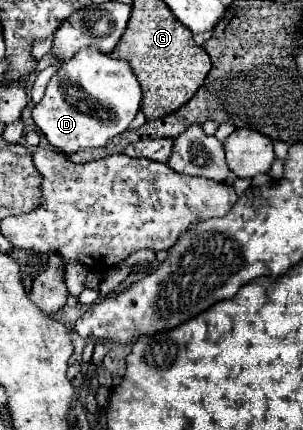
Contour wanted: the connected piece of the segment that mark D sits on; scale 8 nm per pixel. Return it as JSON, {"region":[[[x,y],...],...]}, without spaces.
{"region":[[[82,48],[80,52],[76,52],[76,56],[72,56],[72,60],[60,62],[56,74],[50,78],[46,86],[42,100],[32,110],[32,120],[46,136],[46,140],[60,152],[70,154],[86,148],[98,148],[106,146],[108,140],[122,134],[130,126],[130,122],[136,118],[140,110],[140,96],[140,84],[126,60],[112,58],[110,54],[96,52],[94,48]]]}

